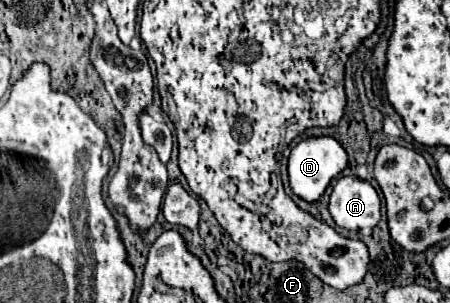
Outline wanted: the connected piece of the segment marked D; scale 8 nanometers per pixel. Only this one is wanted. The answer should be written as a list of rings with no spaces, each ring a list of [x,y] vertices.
[[[307,138],[303,142],[299,142],[291,156],[289,156],[289,184],[295,196],[303,198],[305,202],[317,202],[321,198],[321,194],[325,192],[325,188],[329,186],[329,182],[339,176],[343,172],[343,168],[347,166],[347,152],[343,150],[343,146],[329,138]]]

